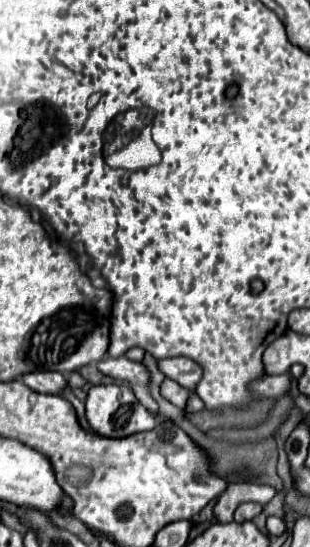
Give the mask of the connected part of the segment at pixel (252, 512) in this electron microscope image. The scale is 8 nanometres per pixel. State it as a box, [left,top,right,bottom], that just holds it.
[235,503,262,523]

